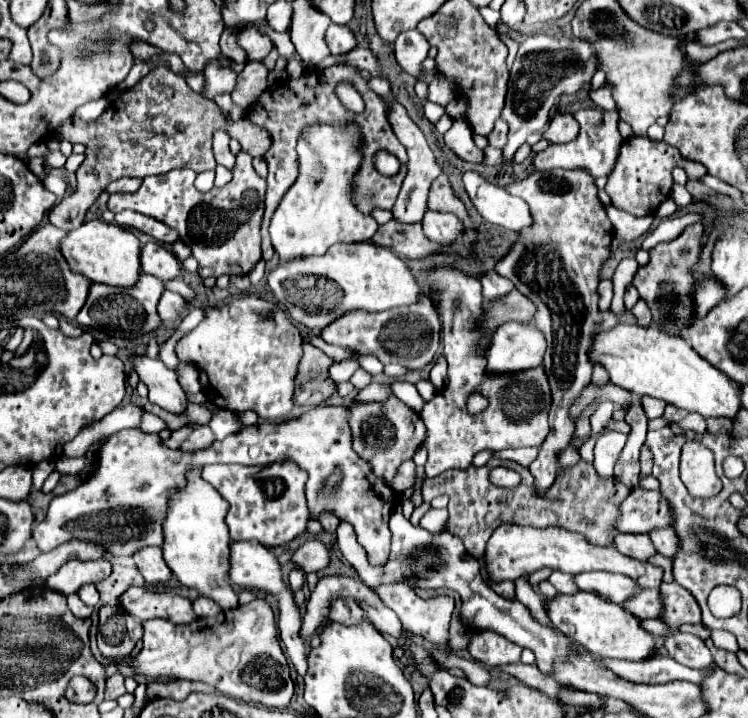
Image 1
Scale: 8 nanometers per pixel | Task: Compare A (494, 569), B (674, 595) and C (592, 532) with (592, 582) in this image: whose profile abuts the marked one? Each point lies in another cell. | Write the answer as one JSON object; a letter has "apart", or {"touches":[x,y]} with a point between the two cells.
{"A":{"touches":[611,572]},"B":"apart","C":"apart"}

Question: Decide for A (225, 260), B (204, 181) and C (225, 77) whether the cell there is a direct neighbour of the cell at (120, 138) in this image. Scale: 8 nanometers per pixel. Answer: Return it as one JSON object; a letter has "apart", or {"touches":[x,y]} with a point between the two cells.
{"A":{"touches":[169,171]},"B":{"touches":[206,170]},"C":{"touches":[206,97]}}

